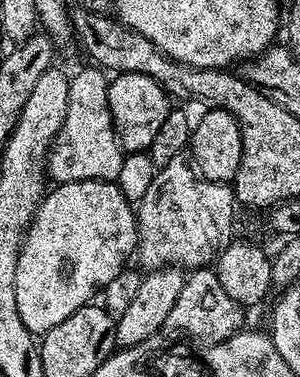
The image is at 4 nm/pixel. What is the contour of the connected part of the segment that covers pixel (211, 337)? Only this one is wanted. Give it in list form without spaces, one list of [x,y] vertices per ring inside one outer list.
[[[194,269],[186,277],[183,292],[179,292],[179,300],[175,300],[175,308],[167,315],[165,330],[174,330],[177,334],[186,334],[193,342],[208,342],[214,346],[231,336],[241,333],[245,322],[246,311],[219,284],[216,269]]]

